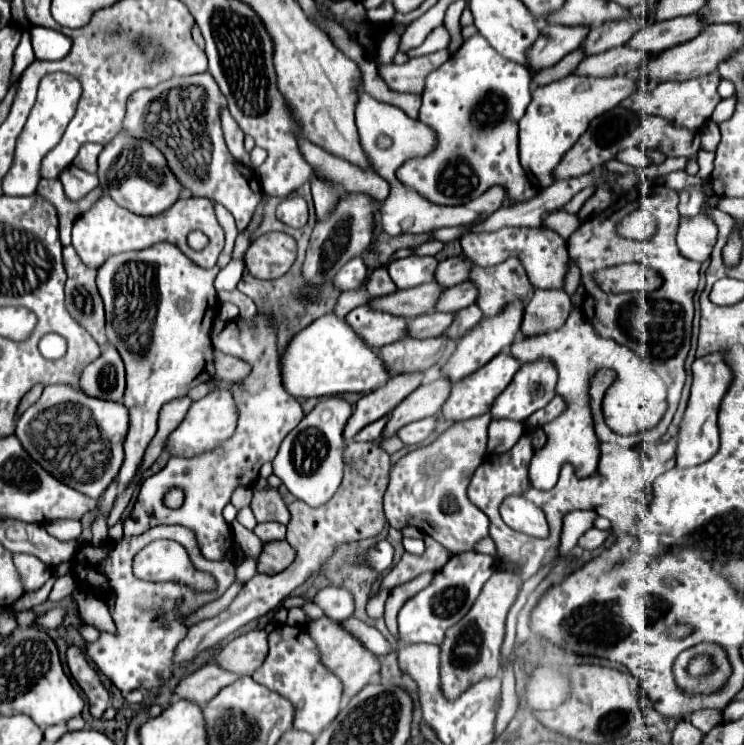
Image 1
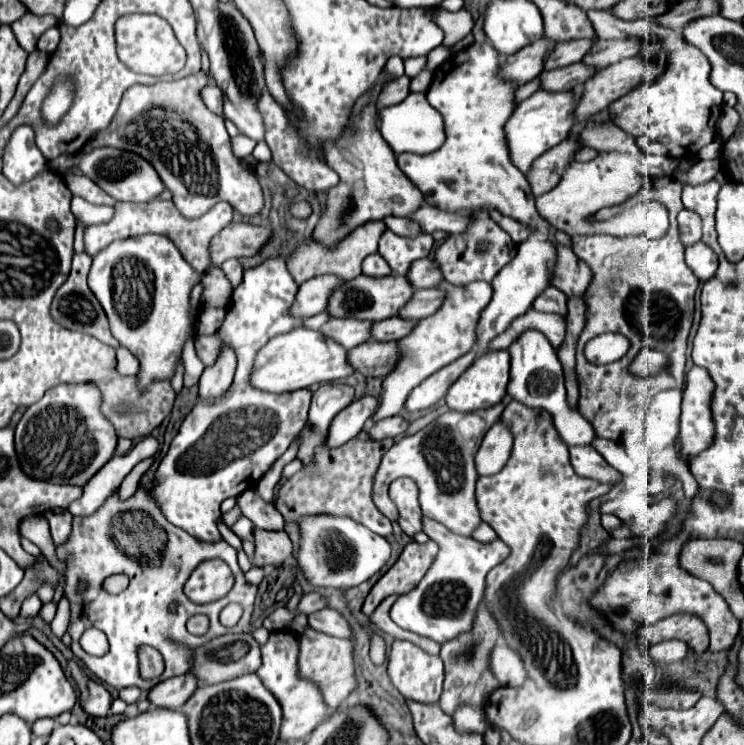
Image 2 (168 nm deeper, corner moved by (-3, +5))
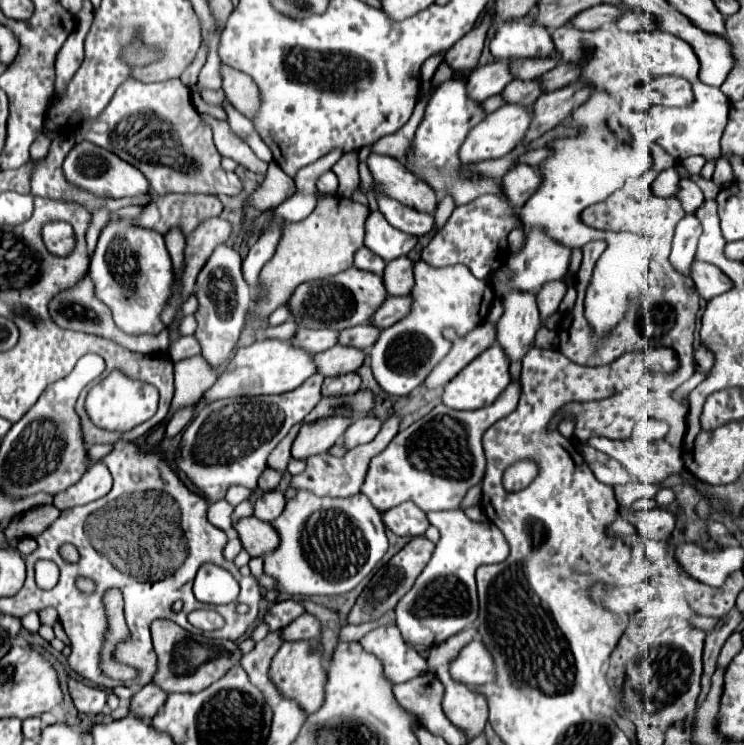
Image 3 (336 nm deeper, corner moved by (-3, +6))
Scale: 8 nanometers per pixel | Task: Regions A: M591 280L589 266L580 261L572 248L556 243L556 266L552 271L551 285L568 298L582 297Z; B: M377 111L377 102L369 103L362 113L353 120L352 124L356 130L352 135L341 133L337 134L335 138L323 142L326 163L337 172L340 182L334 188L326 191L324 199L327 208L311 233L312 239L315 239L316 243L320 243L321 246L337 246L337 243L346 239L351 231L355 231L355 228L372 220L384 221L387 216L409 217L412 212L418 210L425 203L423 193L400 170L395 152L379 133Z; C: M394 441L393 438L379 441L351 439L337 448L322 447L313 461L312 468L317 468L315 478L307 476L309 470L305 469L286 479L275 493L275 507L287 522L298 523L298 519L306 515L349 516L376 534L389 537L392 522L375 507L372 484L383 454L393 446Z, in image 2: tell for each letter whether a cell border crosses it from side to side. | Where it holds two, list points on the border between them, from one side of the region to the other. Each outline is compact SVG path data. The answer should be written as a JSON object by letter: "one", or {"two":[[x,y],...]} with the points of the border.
{"A":"one","B":"one","C":"one"}

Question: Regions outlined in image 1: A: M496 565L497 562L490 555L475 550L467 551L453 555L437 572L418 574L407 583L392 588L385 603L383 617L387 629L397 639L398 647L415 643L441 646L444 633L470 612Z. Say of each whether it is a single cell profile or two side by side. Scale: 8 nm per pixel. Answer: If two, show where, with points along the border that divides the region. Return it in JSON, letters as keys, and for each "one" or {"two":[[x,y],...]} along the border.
{"A":{"two":[[435,572],[431,583],[414,594],[397,612],[397,638]]}}

